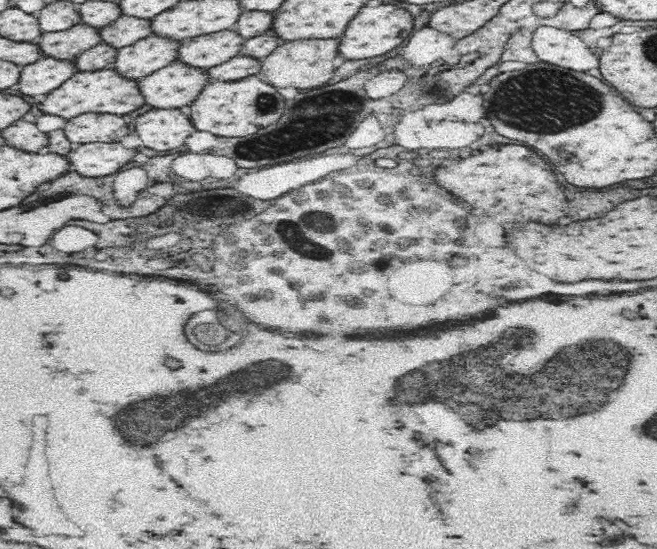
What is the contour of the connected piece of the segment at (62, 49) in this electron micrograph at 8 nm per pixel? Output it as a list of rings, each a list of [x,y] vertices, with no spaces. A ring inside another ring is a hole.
[[[75,24],[68,30],[42,33],[37,40],[44,56],[56,60],[75,60],[75,58],[101,43],[99,29],[87,24]]]

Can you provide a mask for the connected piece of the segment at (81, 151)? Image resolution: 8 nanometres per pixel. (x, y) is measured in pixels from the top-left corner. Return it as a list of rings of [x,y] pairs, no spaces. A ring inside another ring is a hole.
[[[94,142],[84,145],[75,146],[66,157],[72,163],[71,170],[77,172],[84,178],[100,178],[100,176],[108,176],[116,174],[117,171],[128,164],[140,148],[125,148],[121,142],[102,143]]]

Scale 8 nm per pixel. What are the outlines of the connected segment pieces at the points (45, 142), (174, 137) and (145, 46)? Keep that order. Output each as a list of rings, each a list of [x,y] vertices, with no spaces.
[[[23,119],[17,120],[12,126],[8,126],[1,135],[4,145],[21,148],[26,151],[43,152],[50,144],[49,135],[40,131],[36,123],[28,123]]]
[[[151,109],[137,116],[131,127],[144,146],[158,152],[179,150],[186,138],[196,131],[180,109]]]
[[[152,33],[130,46],[119,48],[112,67],[127,78],[141,80],[176,61],[180,46],[180,39]]]

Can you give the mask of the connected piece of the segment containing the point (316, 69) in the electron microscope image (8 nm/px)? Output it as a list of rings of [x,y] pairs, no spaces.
[[[339,37],[330,39],[294,40],[282,43],[268,56],[261,59],[258,78],[268,84],[273,84],[278,90],[293,87],[295,90],[316,89],[326,84],[334,76],[334,60],[338,56]]]

